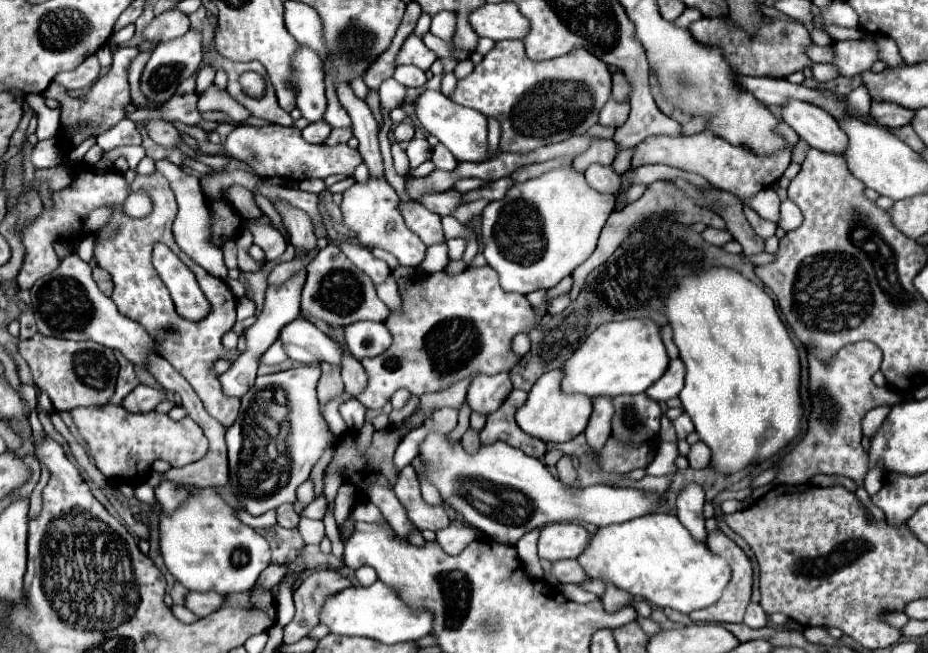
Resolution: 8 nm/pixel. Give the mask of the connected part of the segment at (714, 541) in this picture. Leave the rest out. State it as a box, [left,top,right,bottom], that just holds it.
[689,531,753,623]

